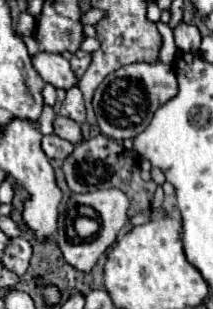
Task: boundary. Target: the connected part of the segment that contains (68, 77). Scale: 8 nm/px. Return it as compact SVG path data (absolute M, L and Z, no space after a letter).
M38 53L36 57L32 57L32 65L40 73L40 77L56 89L72 89L78 85L76 73L62 55Z

